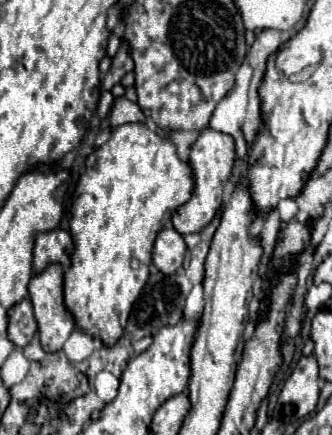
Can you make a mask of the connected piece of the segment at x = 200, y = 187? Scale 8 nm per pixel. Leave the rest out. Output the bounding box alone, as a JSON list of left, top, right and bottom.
[172,130,234,236]

